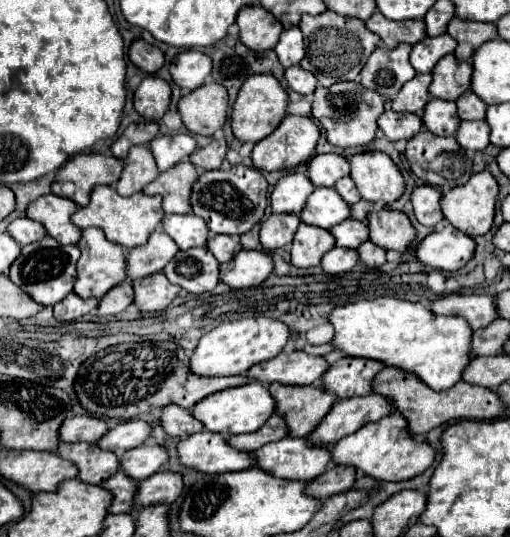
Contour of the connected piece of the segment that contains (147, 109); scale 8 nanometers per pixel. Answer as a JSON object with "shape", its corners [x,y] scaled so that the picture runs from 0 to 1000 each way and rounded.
{"shape":[[[288,140],[261,173],[261,196],[288,225],[316,225],[335,188],[335,162],[308,140]]]}

